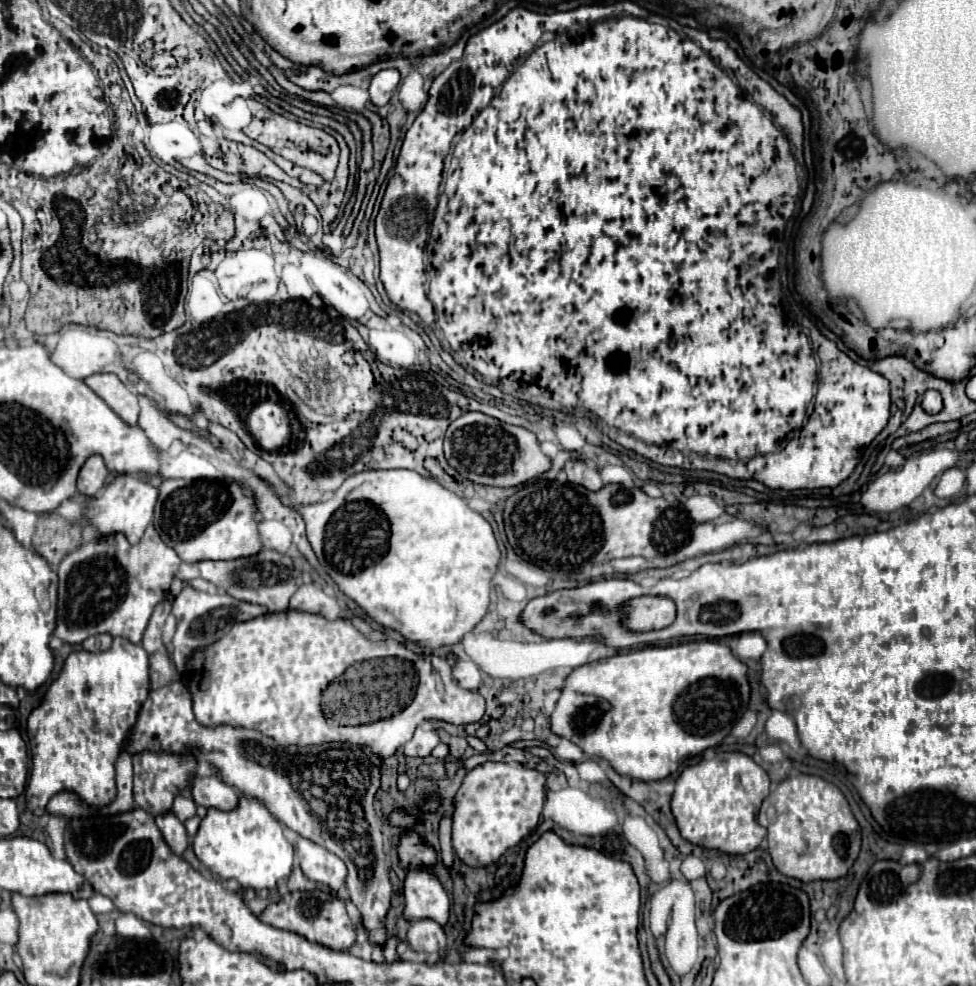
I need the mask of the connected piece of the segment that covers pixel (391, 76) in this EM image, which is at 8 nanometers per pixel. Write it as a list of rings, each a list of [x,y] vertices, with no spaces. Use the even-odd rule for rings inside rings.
[[[389,68],[389,70],[381,70],[379,74],[375,74],[369,86],[371,102],[375,106],[385,106],[391,100],[397,84],[399,84],[399,70]]]

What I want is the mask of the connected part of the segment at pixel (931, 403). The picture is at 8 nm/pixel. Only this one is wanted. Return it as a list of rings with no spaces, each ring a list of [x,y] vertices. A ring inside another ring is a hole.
[[[927,390],[925,396],[923,396],[921,406],[923,406],[923,410],[927,414],[937,414],[943,408],[943,398],[941,398],[941,394],[937,390]]]

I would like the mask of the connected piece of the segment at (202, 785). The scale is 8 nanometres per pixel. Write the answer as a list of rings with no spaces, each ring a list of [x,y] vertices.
[[[195,776],[191,784],[195,804],[203,804],[205,808],[219,808],[219,810],[233,810],[239,804],[241,794],[233,790],[233,786],[225,784],[219,776]]]

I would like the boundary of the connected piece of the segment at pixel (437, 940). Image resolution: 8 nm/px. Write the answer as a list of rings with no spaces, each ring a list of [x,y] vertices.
[[[417,920],[409,926],[407,942],[413,950],[423,954],[435,954],[441,952],[447,944],[447,936],[443,926],[439,926],[433,920]]]

